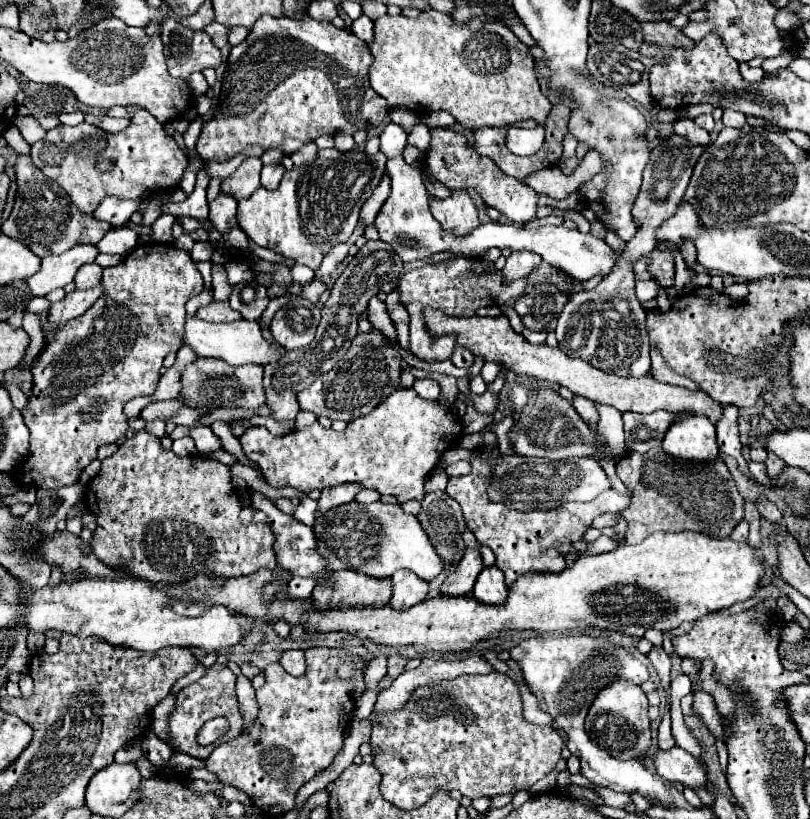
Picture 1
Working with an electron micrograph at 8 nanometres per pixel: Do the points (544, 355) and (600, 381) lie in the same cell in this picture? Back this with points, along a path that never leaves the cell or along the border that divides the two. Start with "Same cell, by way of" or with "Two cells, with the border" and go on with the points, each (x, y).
Same cell, by way of (571, 369)

